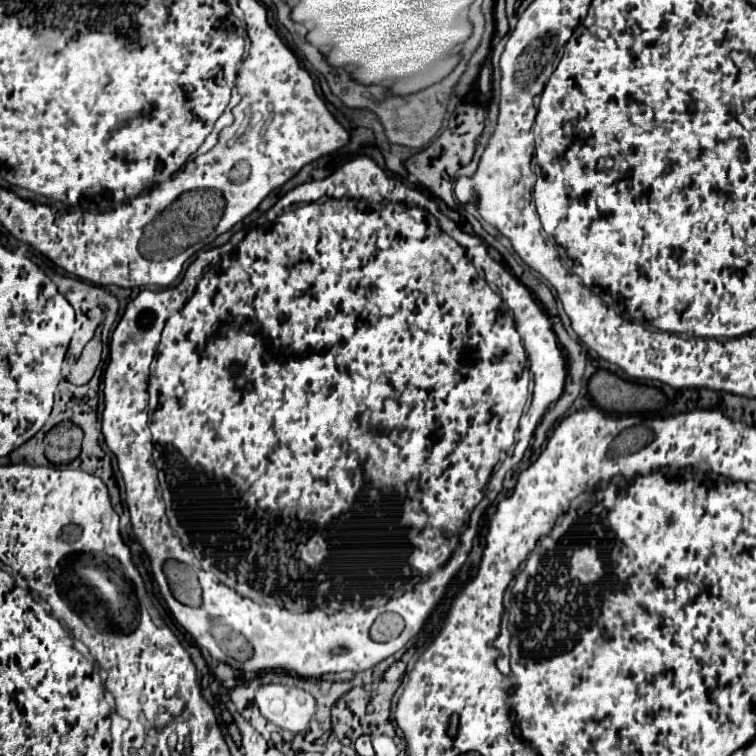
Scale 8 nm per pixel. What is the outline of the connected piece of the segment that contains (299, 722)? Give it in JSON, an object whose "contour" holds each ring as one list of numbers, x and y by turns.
{"contour":[[281,682,259,686,255,692,255,704,267,720,295,734,305,730,315,714,315,700,309,692]]}

